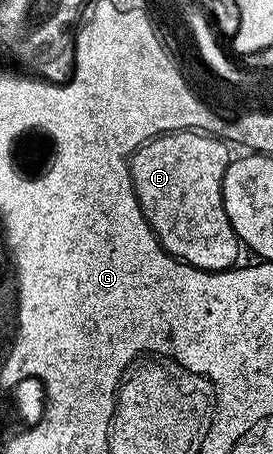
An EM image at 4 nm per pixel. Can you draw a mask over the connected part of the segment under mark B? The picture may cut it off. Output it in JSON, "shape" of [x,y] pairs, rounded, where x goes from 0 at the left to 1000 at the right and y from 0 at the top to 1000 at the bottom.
{"shape":[[[648,286],[531,313],[473,348],[484,410],[542,496],[630,566],[714,593],[806,599],[875,577],[886,533],[817,447],[817,390],[850,352],[839,328],[802,300]]]}

